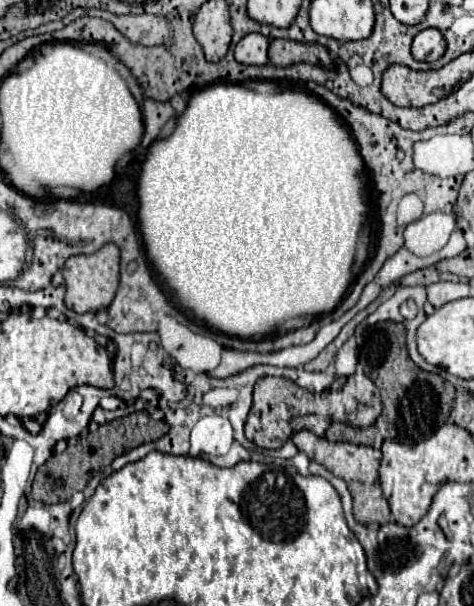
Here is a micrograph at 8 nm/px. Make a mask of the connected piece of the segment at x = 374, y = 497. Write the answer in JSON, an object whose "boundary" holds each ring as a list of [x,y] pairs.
{"boundary":[[[309,430],[295,432],[291,440],[301,452],[305,452],[309,458],[313,458],[321,466],[325,466],[329,472],[333,472],[335,476],[347,482],[347,488],[353,496],[353,514],[357,522],[361,524],[371,524],[371,522],[387,524],[389,522],[389,504],[379,486],[379,460],[381,460],[379,450],[371,446],[351,446],[351,444],[345,446],[347,442],[327,442],[325,438],[319,438]]]}

